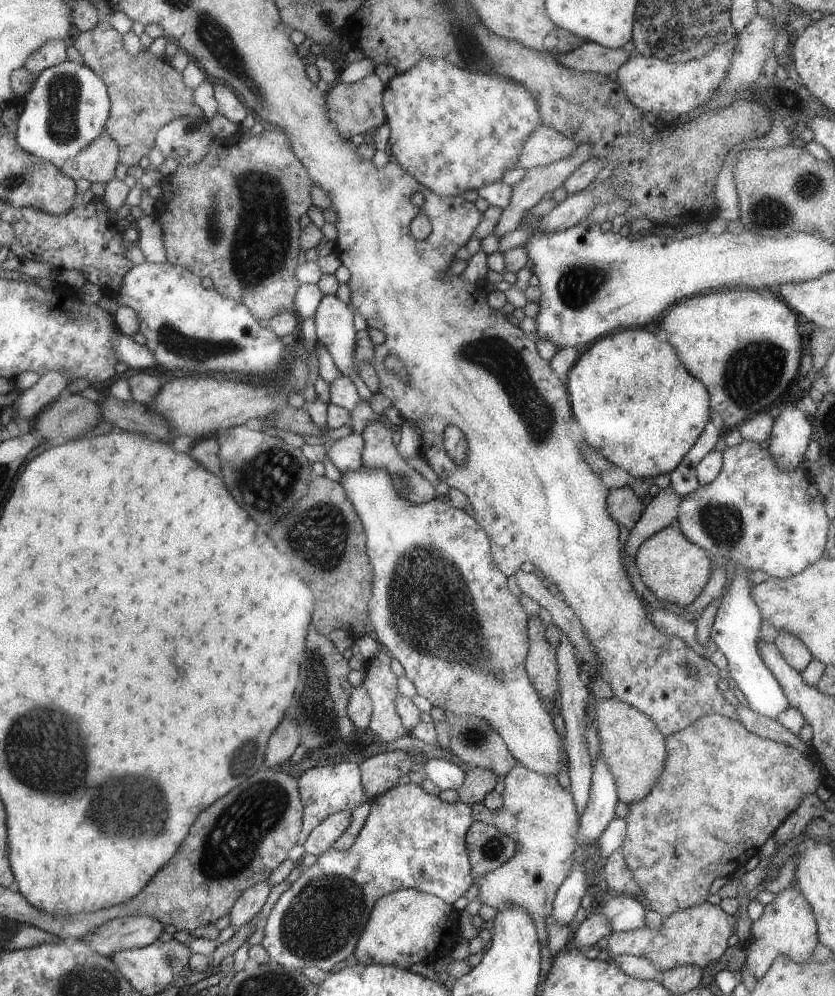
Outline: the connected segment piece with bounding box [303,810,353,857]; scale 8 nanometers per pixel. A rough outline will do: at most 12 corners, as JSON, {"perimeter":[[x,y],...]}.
{"perimeter":[[342,810],[318,824],[303,844],[305,854],[320,857],[350,826]]}

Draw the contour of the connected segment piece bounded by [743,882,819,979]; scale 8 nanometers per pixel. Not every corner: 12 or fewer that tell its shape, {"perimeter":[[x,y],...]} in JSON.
{"perimeter":[[793,882],[743,942],[756,979],[780,954],[811,961],[818,924]]}

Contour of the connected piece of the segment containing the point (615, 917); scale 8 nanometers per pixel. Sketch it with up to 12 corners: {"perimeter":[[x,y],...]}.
{"perimeter":[[622,893],[606,901],[602,912],[611,933],[646,925],[646,908]]}

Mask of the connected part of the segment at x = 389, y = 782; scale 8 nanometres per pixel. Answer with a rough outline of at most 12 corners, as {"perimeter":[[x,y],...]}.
{"perimeter":[[403,750],[359,764],[370,799],[387,793],[408,774],[414,758]]}

